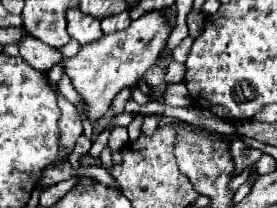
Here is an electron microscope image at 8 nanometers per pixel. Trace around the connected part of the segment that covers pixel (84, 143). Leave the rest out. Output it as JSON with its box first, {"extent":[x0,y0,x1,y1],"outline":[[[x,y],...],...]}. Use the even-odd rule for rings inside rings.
{"extent":[69,135,92,169],"outline":[[[81,135],[77,139],[75,149],[69,157],[69,161],[71,165],[73,165],[73,168],[77,169],[81,166],[79,165],[79,159],[81,159],[81,155],[86,154],[91,147],[92,147],[92,141],[85,135]]]}

